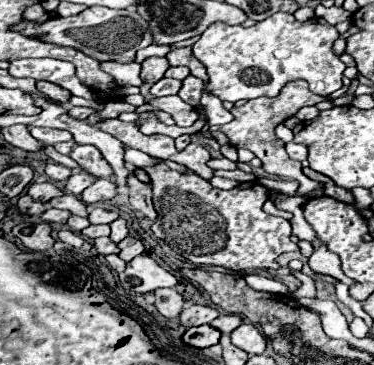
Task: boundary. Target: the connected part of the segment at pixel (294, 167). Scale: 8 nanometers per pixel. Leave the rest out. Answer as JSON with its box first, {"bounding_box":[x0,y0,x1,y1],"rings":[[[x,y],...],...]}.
{"bounding_box":[221,81,329,197],"rings":[[[291,81],[283,87],[283,91],[277,95],[277,97],[257,97],[257,99],[251,99],[247,101],[245,105],[241,107],[233,107],[231,113],[235,115],[235,119],[241,119],[241,125],[233,119],[231,123],[225,123],[221,125],[221,131],[229,137],[229,143],[235,145],[235,147],[243,147],[243,149],[249,149],[253,151],[261,163],[263,163],[263,169],[271,175],[277,175],[277,177],[287,177],[287,179],[297,179],[301,183],[299,191],[301,193],[311,193],[313,197],[317,195],[323,195],[323,189],[319,187],[317,181],[309,179],[303,171],[301,171],[301,163],[299,161],[293,161],[287,151],[285,151],[285,143],[279,141],[275,137],[275,127],[279,123],[283,123],[287,117],[295,115],[303,105],[317,105],[319,101],[327,101],[329,97],[323,97],[323,95],[315,95],[309,91],[307,87],[307,81]]]}

